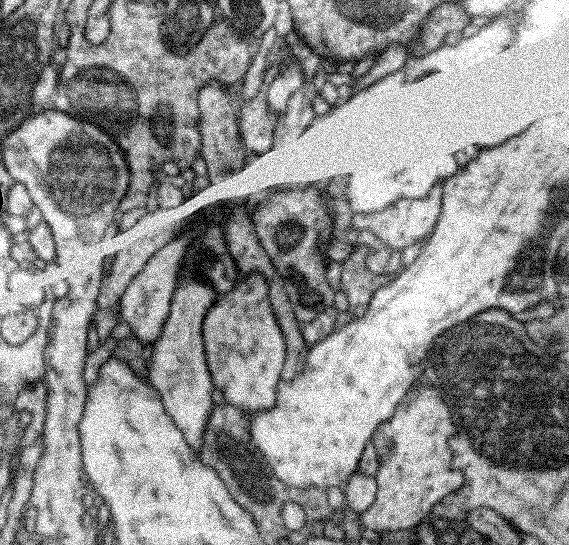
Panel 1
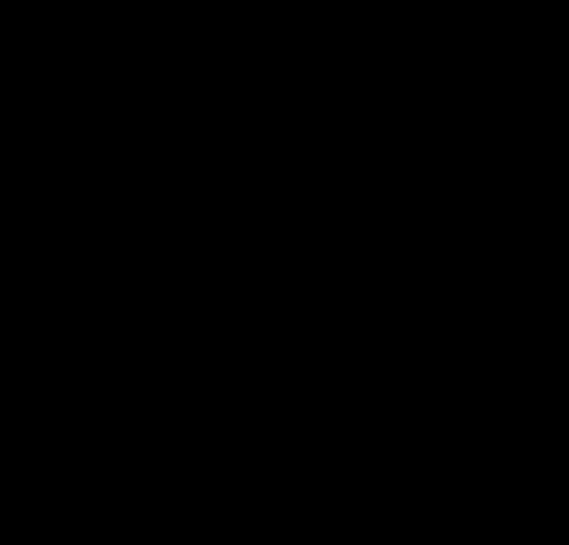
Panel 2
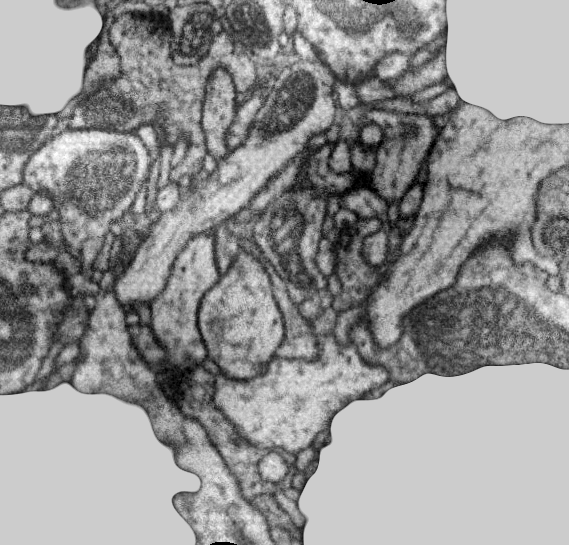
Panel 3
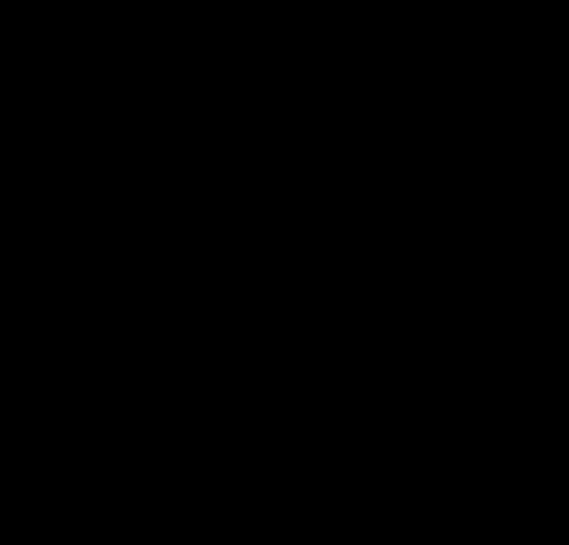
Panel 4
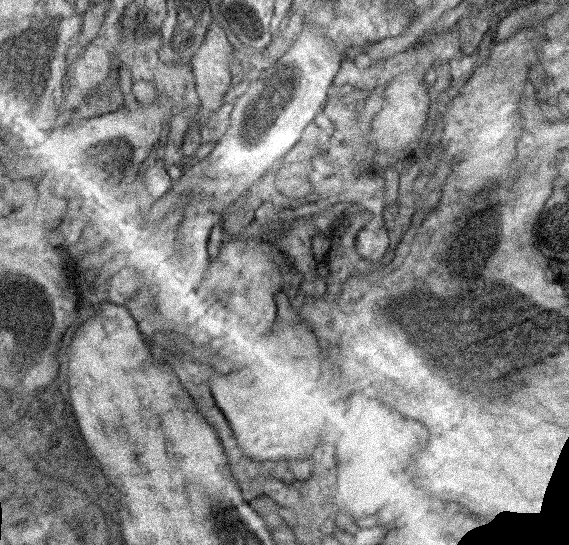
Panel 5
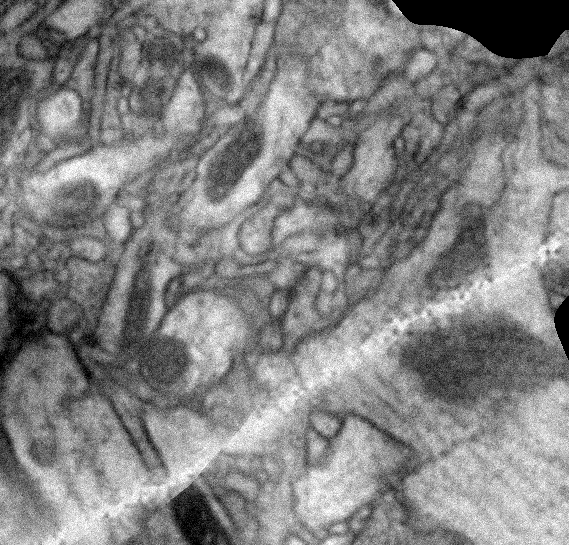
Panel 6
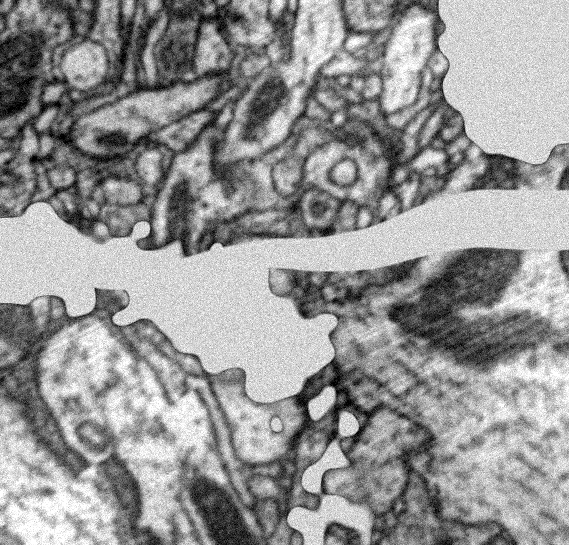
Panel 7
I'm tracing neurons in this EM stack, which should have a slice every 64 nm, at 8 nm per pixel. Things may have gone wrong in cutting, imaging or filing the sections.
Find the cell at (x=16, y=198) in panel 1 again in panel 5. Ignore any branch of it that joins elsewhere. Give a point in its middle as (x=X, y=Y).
(x=17, y=192)

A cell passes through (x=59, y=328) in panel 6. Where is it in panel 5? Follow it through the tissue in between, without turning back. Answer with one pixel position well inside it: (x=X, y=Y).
(x=125, y=289)

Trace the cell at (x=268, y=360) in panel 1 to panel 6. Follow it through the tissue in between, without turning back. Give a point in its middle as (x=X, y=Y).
(x=199, y=336)

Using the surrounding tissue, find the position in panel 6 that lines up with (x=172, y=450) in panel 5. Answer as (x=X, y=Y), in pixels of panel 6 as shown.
(x=105, y=484)

